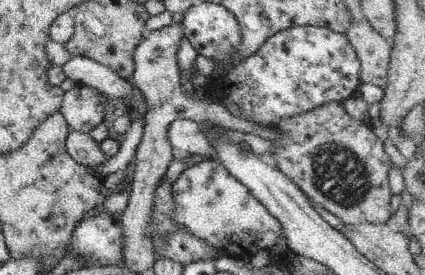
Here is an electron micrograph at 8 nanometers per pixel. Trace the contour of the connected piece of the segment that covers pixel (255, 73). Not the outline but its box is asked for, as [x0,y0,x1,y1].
[204,25,360,127]

